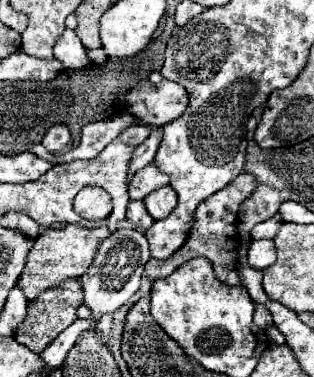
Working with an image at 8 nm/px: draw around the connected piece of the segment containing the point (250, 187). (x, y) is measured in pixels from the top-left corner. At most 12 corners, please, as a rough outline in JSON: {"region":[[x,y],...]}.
{"region":[[240,173],[202,201],[184,245],[150,259],[150,281],[206,257],[216,277],[242,287],[238,205],[254,191]]}

